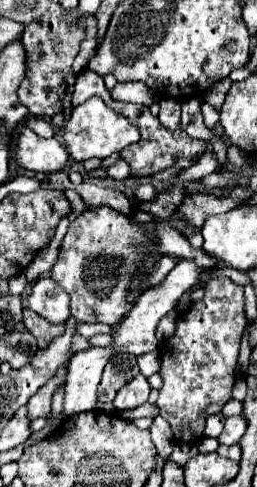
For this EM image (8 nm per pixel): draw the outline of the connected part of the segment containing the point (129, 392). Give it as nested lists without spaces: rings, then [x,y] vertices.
[[[137,375],[117,391],[117,397],[115,397],[113,405],[115,405],[117,411],[135,409],[135,407],[139,407],[141,403],[147,401],[149,393],[151,393],[151,387],[149,387],[147,379],[143,375]]]

